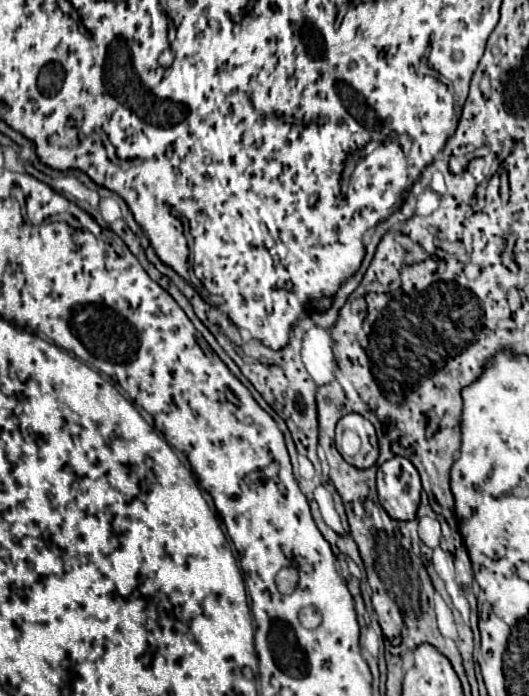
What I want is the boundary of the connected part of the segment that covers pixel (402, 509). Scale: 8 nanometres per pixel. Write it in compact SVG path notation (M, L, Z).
M394 456L378 468L378 498L390 518L414 520L420 504L420 476L404 456Z

